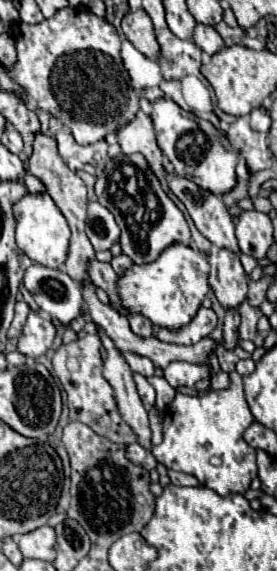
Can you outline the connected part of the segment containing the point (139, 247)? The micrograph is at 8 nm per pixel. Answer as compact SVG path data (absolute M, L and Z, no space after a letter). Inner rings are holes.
M135 153L111 159L97 177L95 193L99 203L115 215L115 221L121 227L121 249L133 259L135 265L153 263L173 243L191 245L191 233L183 213L161 189L143 155Z

